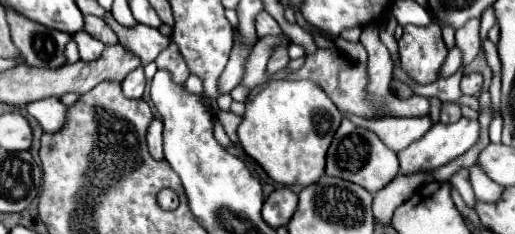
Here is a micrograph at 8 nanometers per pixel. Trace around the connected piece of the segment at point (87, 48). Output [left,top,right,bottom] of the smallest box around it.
[72,30,104,62]

